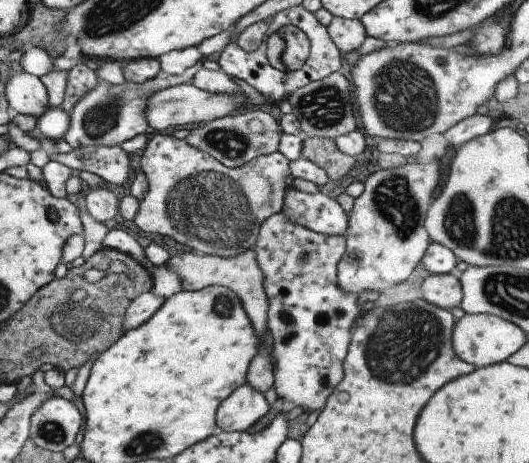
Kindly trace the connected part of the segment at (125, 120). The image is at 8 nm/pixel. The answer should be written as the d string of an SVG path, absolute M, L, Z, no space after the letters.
M204 57L198 59L194 65L190 65L180 74L164 73L160 70L156 77L135 84L124 82L122 85L96 83L96 87L82 95L72 111L68 111L68 129L64 133L63 140L71 149L94 146L119 146L123 141L129 140L135 135L144 134L146 131L146 117L144 108L146 99L161 89L178 84L190 83L192 76L202 68Z

